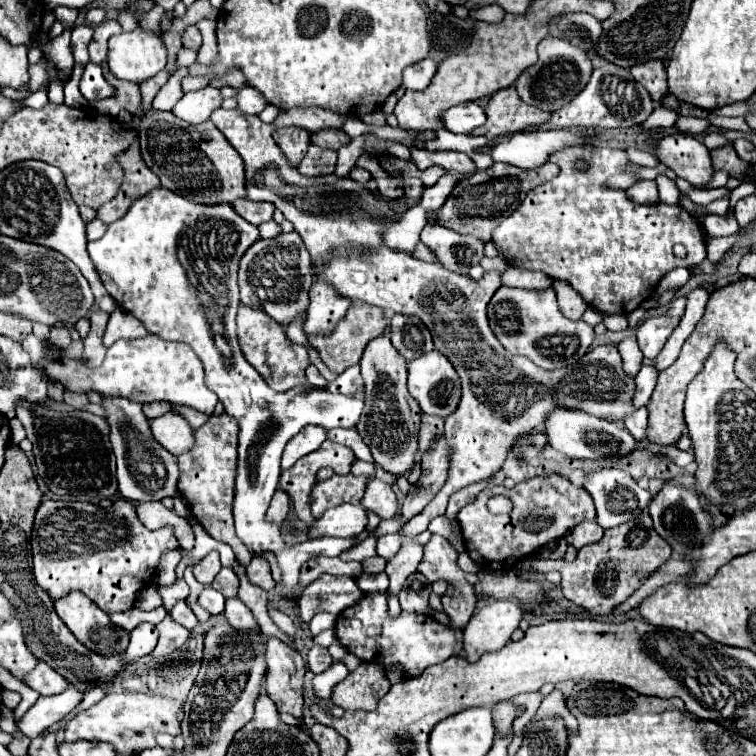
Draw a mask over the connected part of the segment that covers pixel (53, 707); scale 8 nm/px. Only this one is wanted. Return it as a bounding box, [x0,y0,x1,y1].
[17,685,85,739]

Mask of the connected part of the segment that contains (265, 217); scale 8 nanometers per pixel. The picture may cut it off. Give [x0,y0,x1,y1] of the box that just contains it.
[233,199,275,225]

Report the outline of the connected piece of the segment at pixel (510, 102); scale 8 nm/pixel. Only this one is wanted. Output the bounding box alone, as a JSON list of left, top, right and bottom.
[473,87,549,141]

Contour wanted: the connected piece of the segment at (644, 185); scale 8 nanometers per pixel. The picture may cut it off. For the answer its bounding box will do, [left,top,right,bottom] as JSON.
[627,180,659,205]

